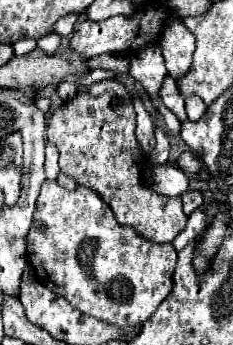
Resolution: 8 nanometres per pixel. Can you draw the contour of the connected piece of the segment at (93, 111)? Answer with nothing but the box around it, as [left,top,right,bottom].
[48,81,186,243]

